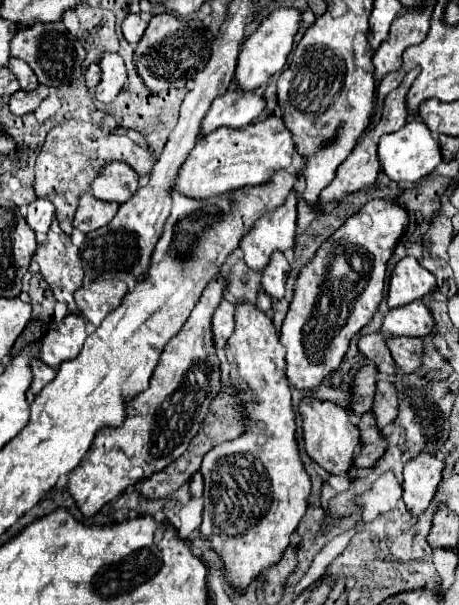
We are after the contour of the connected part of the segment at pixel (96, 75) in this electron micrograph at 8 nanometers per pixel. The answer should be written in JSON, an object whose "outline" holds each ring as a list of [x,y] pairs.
{"outline":[[[91,64],[85,72],[85,86],[89,88],[89,92],[95,92],[95,86],[99,80],[101,80],[101,68],[99,64]]]}

